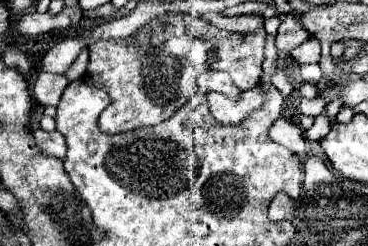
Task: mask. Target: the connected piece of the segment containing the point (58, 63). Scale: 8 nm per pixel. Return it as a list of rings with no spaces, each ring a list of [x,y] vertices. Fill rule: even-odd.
[[[67,37],[67,39],[59,41],[45,53],[45,57],[41,61],[41,69],[49,71],[49,73],[65,73],[71,67],[71,63],[77,59],[77,55],[81,53],[83,47],[87,47],[87,45],[81,37]]]

